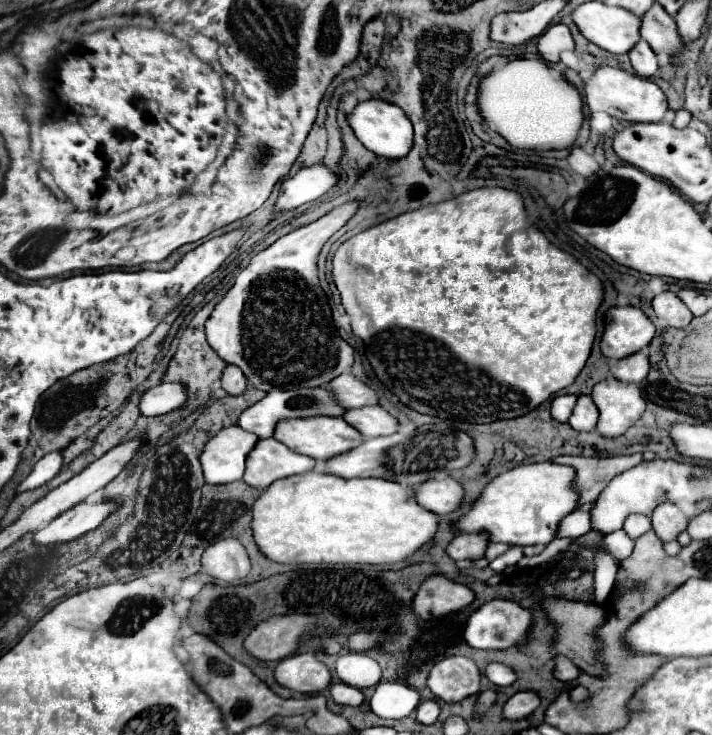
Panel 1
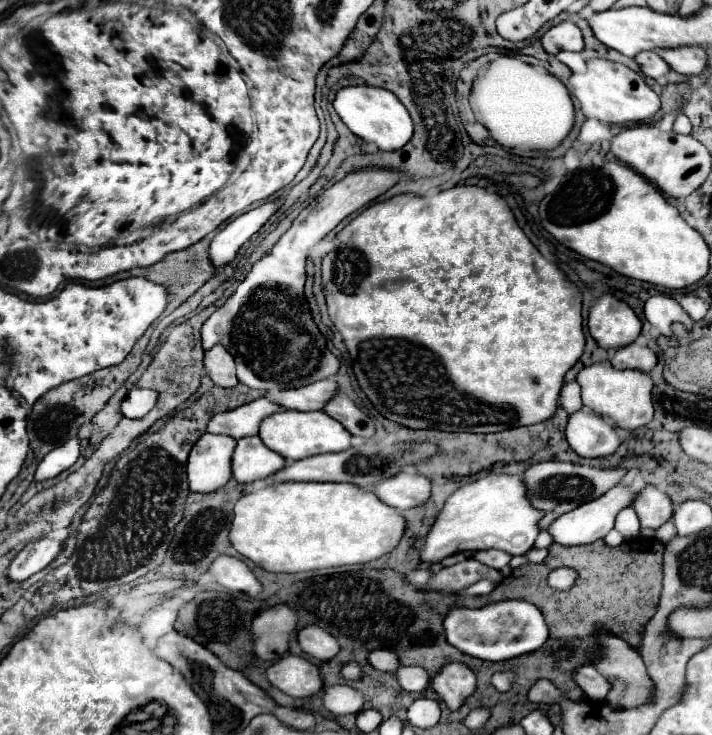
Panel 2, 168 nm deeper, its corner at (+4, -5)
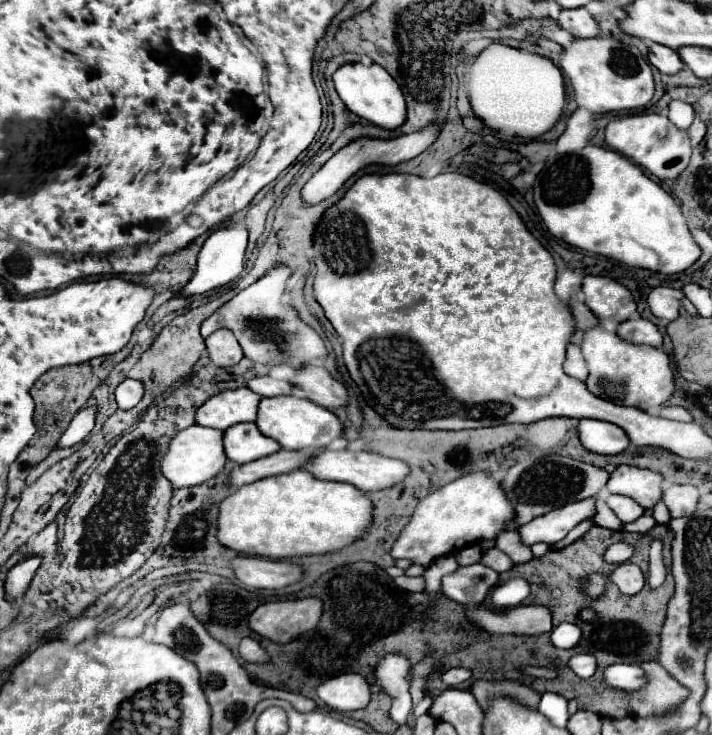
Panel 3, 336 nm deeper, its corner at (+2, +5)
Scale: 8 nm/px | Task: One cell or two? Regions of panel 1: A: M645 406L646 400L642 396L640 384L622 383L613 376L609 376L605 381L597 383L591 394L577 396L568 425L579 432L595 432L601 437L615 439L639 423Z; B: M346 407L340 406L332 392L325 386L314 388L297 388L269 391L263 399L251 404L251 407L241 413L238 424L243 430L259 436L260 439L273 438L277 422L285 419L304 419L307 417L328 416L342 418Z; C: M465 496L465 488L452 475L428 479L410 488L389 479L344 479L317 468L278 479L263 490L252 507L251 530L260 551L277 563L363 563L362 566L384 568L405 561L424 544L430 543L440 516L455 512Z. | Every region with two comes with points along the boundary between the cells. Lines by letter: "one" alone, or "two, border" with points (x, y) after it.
A: two, border (590, 394), (589, 396), (597, 409), (594, 431)
B: one
C: two, border (413, 488), (412, 493), (415, 500), (425, 509), (439, 516)

